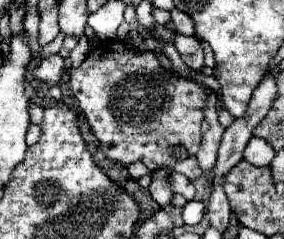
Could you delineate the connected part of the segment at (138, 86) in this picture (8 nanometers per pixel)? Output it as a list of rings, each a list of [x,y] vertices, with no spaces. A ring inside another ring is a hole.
[[[110,41],[104,45],[96,45],[88,53],[86,61],[78,69],[70,71],[70,89],[90,125],[90,131],[98,139],[100,149],[108,159],[124,167],[140,161],[150,171],[168,167],[168,171],[172,173],[178,171],[186,175],[190,181],[202,175],[194,155],[200,147],[200,125],[204,119],[204,107],[208,103],[208,93],[196,81],[188,81],[178,75],[168,75],[168,71],[160,67],[160,59],[156,59],[154,51],[134,51],[126,47],[126,43],[122,41]],[[174,145],[184,145],[190,157],[184,161],[170,159],[170,149]]]

